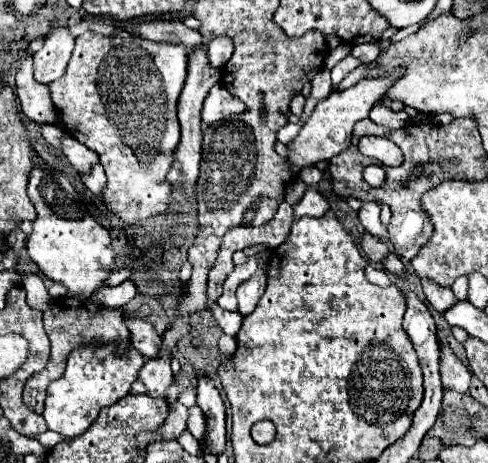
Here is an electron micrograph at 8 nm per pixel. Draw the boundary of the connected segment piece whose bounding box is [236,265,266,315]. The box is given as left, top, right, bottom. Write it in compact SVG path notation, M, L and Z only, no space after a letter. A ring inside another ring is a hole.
M266 265L258 267L258 271L238 287L238 291L236 291L238 313L242 313L242 315L252 313L256 309L260 295L264 293L264 289L266 289Z

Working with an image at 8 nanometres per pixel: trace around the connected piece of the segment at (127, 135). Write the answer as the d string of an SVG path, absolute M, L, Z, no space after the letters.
M86 31L76 37L76 49L64 77L48 85L52 103L66 123L64 127L70 127L70 135L94 151L104 165L108 177L104 187L104 205L128 225L136 225L138 221L168 211L172 185L166 181L166 173L172 167L180 139L176 103L184 87L186 63L188 53L180 43L152 43L124 31L116 35Z

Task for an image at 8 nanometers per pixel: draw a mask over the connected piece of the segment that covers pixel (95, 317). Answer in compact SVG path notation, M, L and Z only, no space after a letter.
M70 297L54 301L52 307L48 311L44 311L44 327L46 327L46 333L48 333L50 343L52 343L50 361L44 367L44 371L32 375L24 385L24 403L34 413L44 411L46 387L54 379L62 377L64 367L66 367L66 357L72 349L76 349L78 345L86 345L86 343L100 345L100 343L108 343L108 341L118 341L118 345L122 345L122 349L124 349L124 345L130 343L130 333L128 333L128 327L124 323L124 319L122 319L122 313L116 311L116 309L112 311L108 307L102 307L102 305L94 305L92 301L84 303L80 299L70 299Z

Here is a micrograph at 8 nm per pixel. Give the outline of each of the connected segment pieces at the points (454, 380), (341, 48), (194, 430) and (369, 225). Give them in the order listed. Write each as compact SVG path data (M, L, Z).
M440 345L440 377L444 389L468 393L470 371L464 363L458 363L458 357L446 345Z
M341 43L335 49L330 50L324 60L324 68L331 70L340 60L344 59L351 51L351 46Z
M194 405L194 407L188 409L188 431L190 431L198 441L204 439L206 421L204 421L204 415L202 415L202 411L200 411L198 405Z
M364 203L362 209L358 211L358 215L360 215L360 223L364 225L366 231L370 231L372 235L376 235L380 239L386 239L388 231L380 223L380 205L378 203Z

